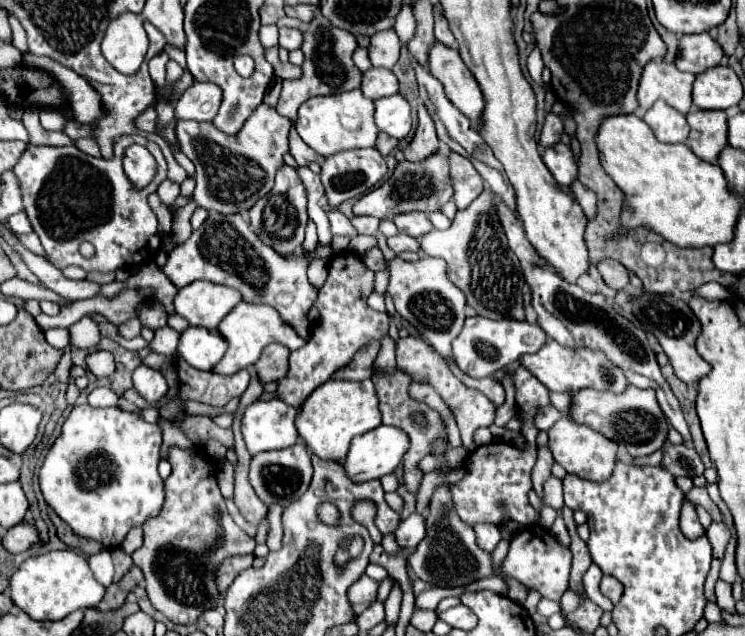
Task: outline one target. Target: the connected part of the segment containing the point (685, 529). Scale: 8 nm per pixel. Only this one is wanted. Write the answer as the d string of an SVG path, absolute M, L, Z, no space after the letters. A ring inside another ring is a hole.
M684 499L682 511L680 511L680 529L688 539L696 539L704 533L704 527L700 525L696 515L696 503L690 503L688 499Z

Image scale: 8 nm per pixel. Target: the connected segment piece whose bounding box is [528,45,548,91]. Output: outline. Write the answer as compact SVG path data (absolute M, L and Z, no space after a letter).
M536 45L532 49L532 53L528 55L528 71L530 71L530 77L546 91L548 86L543 82L542 75L540 75L542 73L542 57L540 57L540 51Z

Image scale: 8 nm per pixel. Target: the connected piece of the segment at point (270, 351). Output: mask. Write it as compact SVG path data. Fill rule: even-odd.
M270 343L270 347L264 347L262 357L256 363L256 373L262 383L278 381L288 373L288 357L290 349L282 347L280 343Z

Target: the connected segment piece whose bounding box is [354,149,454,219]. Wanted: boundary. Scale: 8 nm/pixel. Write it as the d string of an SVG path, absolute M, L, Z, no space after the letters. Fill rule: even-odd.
M444 149L444 151L436 151L430 159L424 159L424 163L410 163L408 159L404 159L402 163L396 165L394 173L382 187L370 191L354 205L354 215L372 215L372 217L384 219L384 217L392 217L396 213L408 213L408 211L424 211L424 213L440 211L440 207L446 201L450 201L454 195L452 183L450 183L448 155L450 151Z

